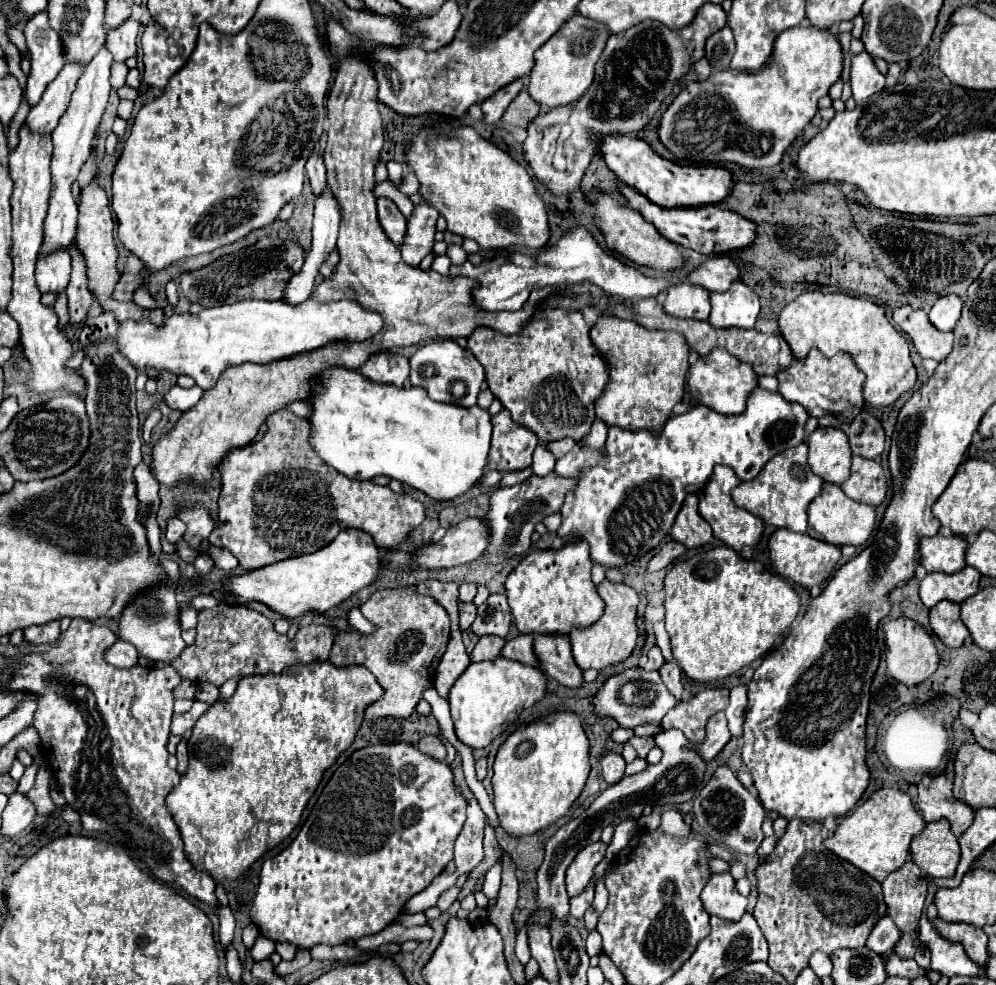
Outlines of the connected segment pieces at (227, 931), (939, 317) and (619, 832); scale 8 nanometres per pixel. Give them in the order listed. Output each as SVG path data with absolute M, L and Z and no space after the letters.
M220 906L216 914L220 918L220 944L222 944L222 950L226 952L228 944L232 944L232 938L234 938L234 916L226 906Z
M956 294L942 296L936 300L936 304L932 306L928 316L930 316L930 322L938 330L942 330L942 332L954 330L954 326L958 324L958 320L962 316L962 300Z
M624 820L622 824L616 826L614 830L614 838L606 850L606 858L608 860L614 860L616 858L616 852L622 850L628 844L628 840L632 840L632 836L638 832L638 824L636 820Z

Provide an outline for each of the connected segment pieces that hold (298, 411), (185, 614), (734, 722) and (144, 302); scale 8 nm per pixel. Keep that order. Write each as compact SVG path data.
M294 401L285 406L285 409L290 410L300 418L308 418L310 416L310 405L307 402Z
M191 599L183 603L181 607L181 628L186 631L195 628L197 625L198 610L191 608Z
M734 686L730 690L730 704L724 710L726 718L728 718L728 728L732 732L732 736L742 736L742 722L744 722L744 712L746 712L746 694L748 688L746 686Z
M144 286L136 288L136 292L134 292L134 302L136 302L138 306L144 306L144 308L156 308L154 298L150 296L150 292L148 292Z

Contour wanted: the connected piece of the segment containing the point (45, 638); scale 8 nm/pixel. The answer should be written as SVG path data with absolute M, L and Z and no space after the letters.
M52 620L50 624L42 624L42 626L34 626L34 628L26 628L24 630L24 638L32 644L44 644L44 642L52 642L60 636L60 622Z

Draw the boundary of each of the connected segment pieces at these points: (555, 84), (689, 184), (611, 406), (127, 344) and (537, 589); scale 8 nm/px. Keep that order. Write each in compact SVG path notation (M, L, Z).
M572 16L544 46L536 50L536 64L528 78L530 96L548 108L556 108L578 100L592 84L594 66L610 36L612 34L610 30L606 30L604 24L588 20L586 16Z
M606 134L600 140L600 156L606 166L628 186L642 192L654 204L676 206L706 206L720 202L732 188L730 172L720 166L682 166L660 156L646 140L628 134Z
M602 314L592 326L590 338L610 370L606 392L596 400L596 416L608 426L658 432L664 420L672 416L674 404L684 396L688 372L688 344L684 336L678 332L646 330L636 322Z
M238 300L234 304L204 308L198 316L190 312L172 314L162 326L156 326L146 318L126 320L120 324L114 342L118 352L122 352L136 370L146 372L152 368L156 372L166 370L176 376L186 374L192 376L202 390L208 390L216 384L220 372L228 364L266 364L278 358L316 350L336 340L362 342L380 332L382 324L380 314L364 310L352 300L326 304L306 300L298 306L282 300Z
M586 540L568 542L560 550L530 550L506 578L508 604L518 632L568 634L572 626L594 624L604 612L604 600L596 592L590 570L592 560Z

